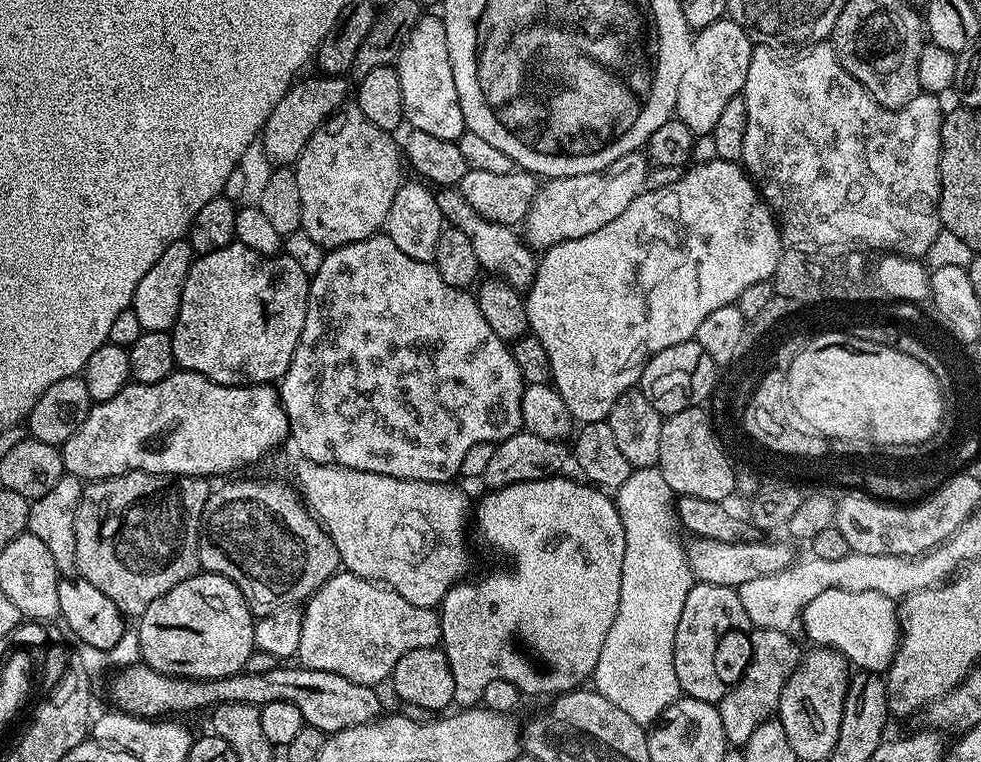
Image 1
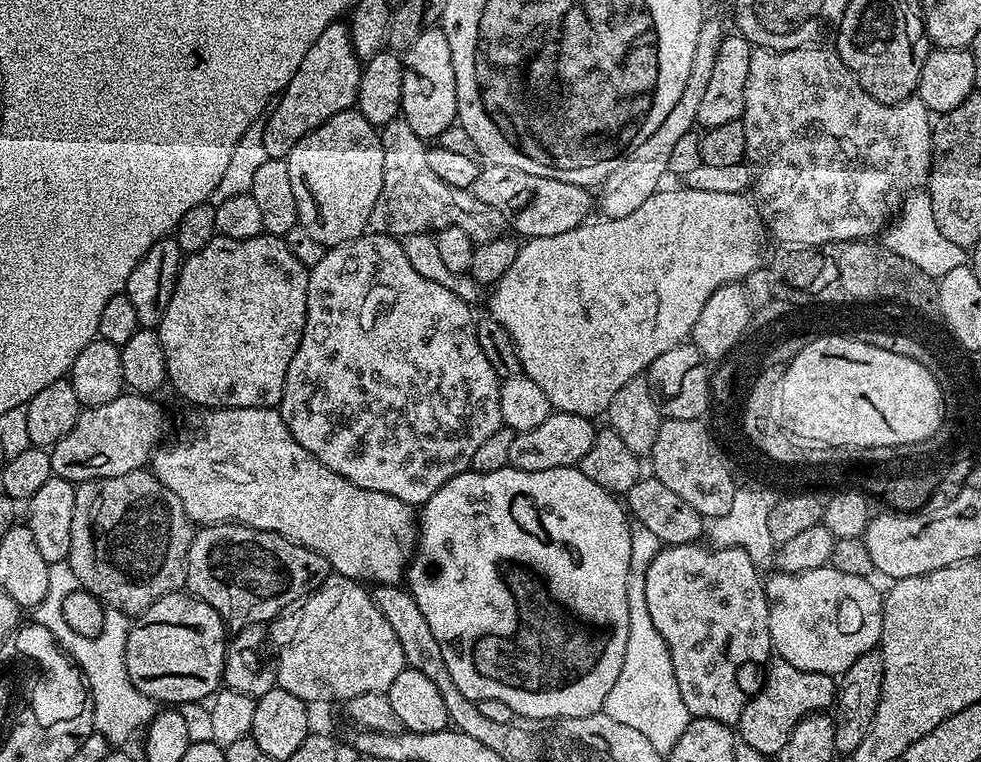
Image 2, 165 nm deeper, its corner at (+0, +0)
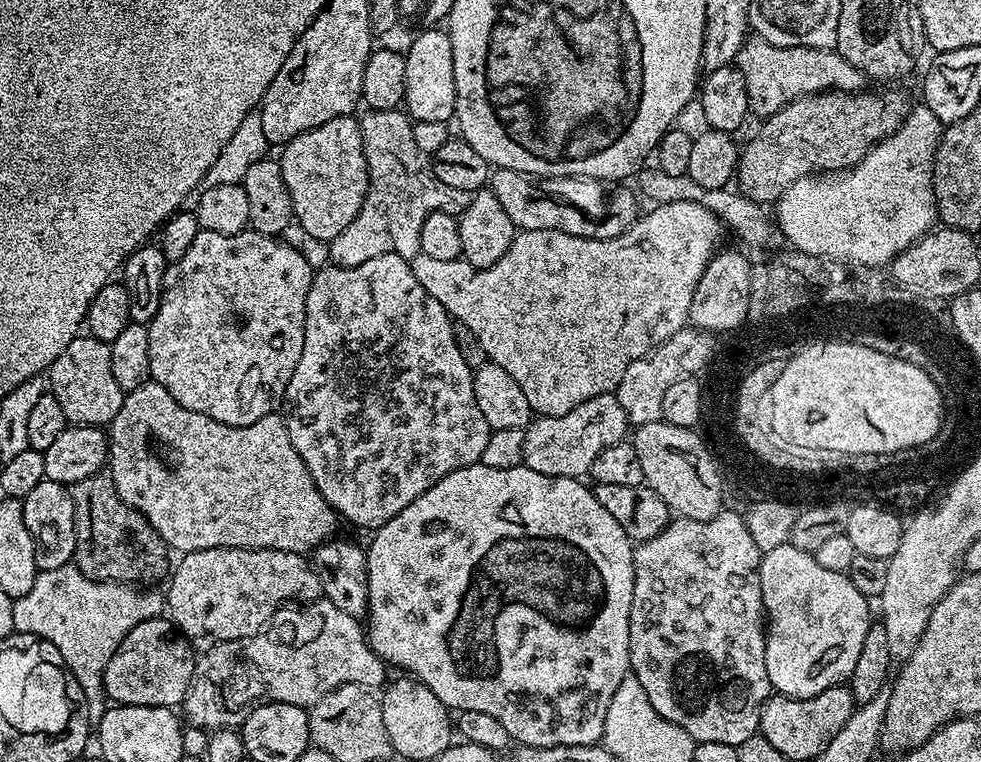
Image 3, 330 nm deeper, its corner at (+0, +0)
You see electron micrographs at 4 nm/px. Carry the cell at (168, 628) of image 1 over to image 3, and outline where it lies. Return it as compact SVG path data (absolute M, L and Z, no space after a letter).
M153 614L131 628L116 653L108 659L108 665L104 667L104 691L109 701L117 705L170 709L183 705L184 695L196 674L198 660L195 655L192 657L192 648L188 645L191 643L174 631L173 621L168 618L159 620L158 616Z

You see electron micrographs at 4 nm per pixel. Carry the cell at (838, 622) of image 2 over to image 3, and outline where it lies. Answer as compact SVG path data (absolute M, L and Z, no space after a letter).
M789 542L761 555L760 585L766 609L766 668L773 689L784 696L810 698L826 688L843 685L852 675L870 627L869 601L851 578L843 572L826 570L815 555L798 550Z

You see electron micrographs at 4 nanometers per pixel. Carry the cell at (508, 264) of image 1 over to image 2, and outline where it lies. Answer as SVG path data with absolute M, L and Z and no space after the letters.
M392 122L383 129L384 173L380 179L380 193L368 219L371 231L385 236L403 238L416 232L435 233L446 227L464 230L474 242L490 240L505 231L504 216L486 206L467 188L448 185L426 166L428 148L425 141L405 124Z

